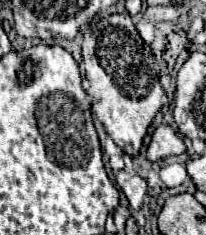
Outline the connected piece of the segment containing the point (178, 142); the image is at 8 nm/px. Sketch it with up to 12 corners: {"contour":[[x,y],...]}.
{"contour":[[171,126],[155,128],[147,160],[183,154],[185,144]]}

